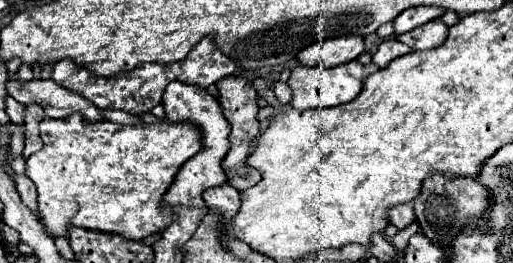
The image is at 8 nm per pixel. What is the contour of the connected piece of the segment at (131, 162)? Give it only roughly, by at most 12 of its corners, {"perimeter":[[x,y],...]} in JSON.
{"perimeter":[[43,119],[41,223],[145,239],[197,125]]}

